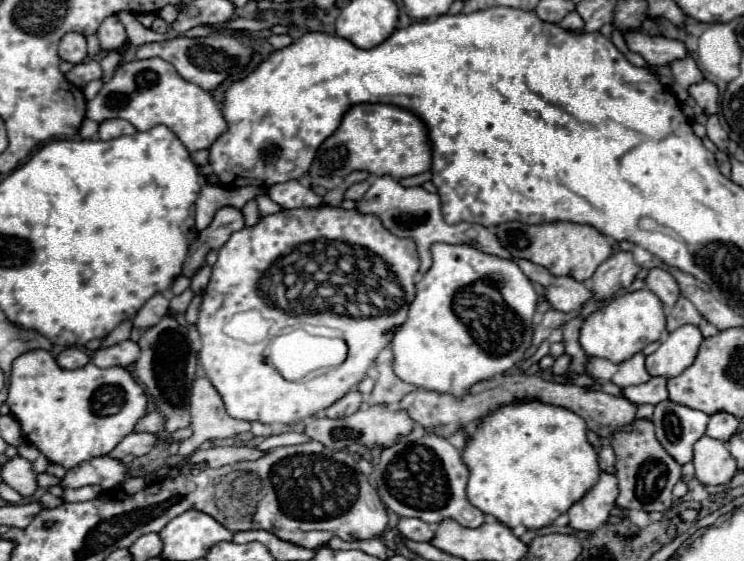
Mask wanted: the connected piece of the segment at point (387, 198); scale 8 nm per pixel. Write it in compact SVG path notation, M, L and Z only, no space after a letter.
M385 175L385 177L377 177L373 181L373 185L369 187L369 191L365 193L365 197L359 201L357 207L361 213L373 213L377 217L381 217L383 225L393 231L399 237L411 237L417 243L417 251L421 257L421 273L427 273L427 269L431 267L431 245L433 243L467 243L473 245L485 253L493 253L497 257L505 257L509 259L509 251L499 243L495 231L483 227L483 225L471 225L471 223L457 223L457 225L449 225L445 223L443 215L441 215L441 199L435 193L427 193L423 187L403 187L399 185L393 177Z

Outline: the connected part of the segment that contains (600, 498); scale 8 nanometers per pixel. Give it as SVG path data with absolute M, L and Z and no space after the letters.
M603 471L595 487L567 511L569 527L573 527L575 531L595 531L599 525L607 521L609 511L615 505L615 499L617 477Z

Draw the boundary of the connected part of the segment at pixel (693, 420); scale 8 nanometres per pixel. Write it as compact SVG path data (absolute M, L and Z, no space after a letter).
M661 401L653 413L655 435L679 465L693 461L693 445L705 435L707 421L705 413L673 405L671 401Z

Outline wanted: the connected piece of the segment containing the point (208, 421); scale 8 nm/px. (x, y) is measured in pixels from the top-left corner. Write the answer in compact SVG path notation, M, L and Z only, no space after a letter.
M207 377L195 379L191 391L191 429L193 437L179 445L179 455L189 457L203 441L235 437L251 429L249 421L239 421L227 415L221 395Z

